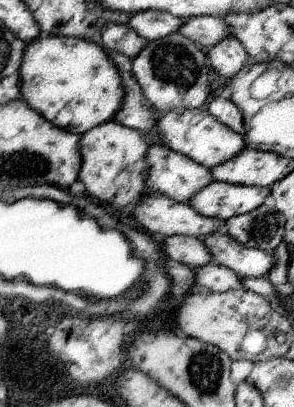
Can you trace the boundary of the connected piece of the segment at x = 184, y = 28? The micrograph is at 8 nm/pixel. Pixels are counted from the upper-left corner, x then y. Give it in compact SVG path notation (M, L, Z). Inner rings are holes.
M217 16L187 18L183 21L178 32L206 51L209 51L233 33L229 25Z

